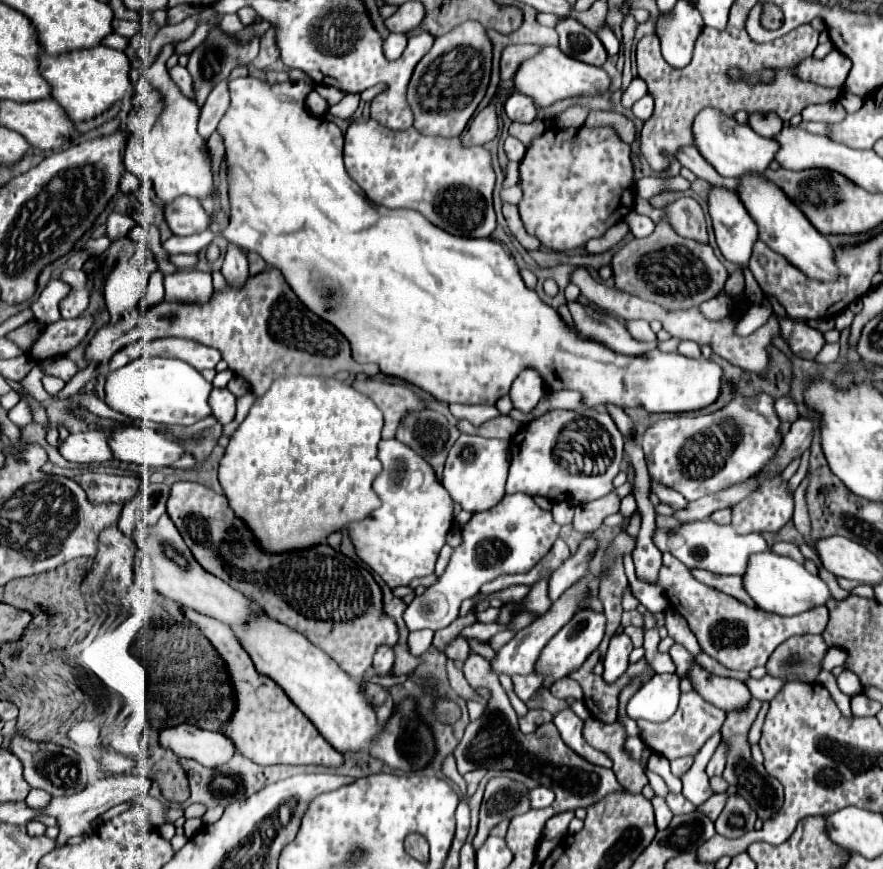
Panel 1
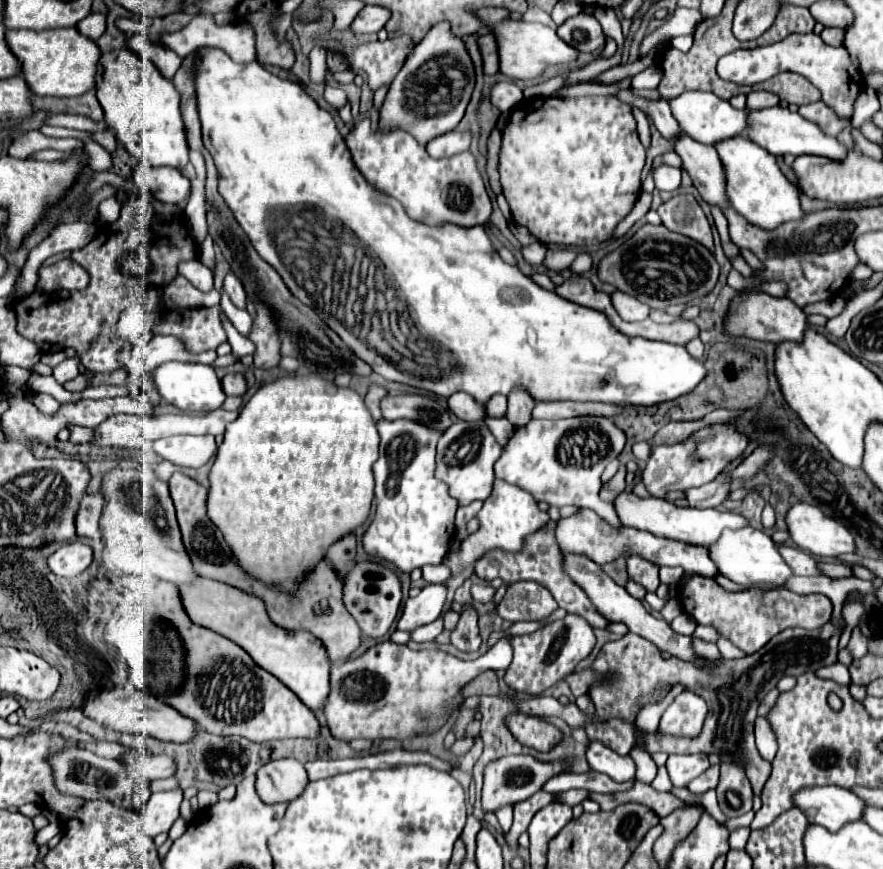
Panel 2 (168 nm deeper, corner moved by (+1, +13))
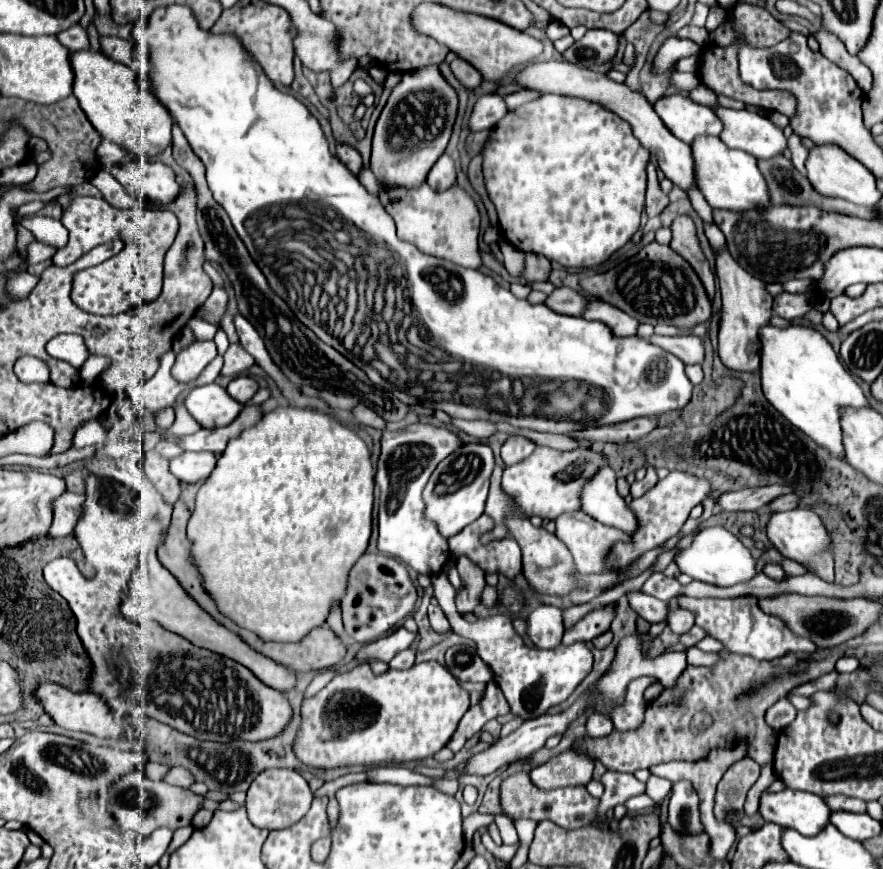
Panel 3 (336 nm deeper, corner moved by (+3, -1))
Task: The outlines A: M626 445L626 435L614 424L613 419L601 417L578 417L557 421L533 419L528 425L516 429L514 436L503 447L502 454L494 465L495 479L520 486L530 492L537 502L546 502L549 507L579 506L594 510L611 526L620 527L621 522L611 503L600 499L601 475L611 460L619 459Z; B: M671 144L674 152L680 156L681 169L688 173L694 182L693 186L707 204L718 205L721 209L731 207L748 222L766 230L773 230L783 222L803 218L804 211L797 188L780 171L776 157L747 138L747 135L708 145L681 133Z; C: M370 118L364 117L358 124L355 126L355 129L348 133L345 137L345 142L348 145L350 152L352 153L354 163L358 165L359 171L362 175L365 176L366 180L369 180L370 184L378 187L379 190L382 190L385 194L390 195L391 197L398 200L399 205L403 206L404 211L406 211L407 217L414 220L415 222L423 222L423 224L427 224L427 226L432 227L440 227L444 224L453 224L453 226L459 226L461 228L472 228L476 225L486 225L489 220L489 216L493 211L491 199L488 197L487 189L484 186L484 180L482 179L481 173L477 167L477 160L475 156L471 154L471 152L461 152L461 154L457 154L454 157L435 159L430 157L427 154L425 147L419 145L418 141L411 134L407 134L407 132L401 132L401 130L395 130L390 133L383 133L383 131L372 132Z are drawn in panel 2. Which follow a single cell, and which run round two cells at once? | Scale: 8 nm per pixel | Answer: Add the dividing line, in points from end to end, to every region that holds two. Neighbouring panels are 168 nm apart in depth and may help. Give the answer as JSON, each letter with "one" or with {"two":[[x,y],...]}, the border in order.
{"A":"one","B":{"two":[[714,145],[713,147],[723,168],[725,177],[724,193],[730,206]]},"C":"one"}

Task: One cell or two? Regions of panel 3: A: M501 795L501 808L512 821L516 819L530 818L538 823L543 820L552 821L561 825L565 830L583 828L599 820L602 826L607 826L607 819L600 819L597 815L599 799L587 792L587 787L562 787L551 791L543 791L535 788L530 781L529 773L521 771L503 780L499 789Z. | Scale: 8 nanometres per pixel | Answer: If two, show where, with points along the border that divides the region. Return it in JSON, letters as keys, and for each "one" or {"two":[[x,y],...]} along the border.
{"A":"one"}

